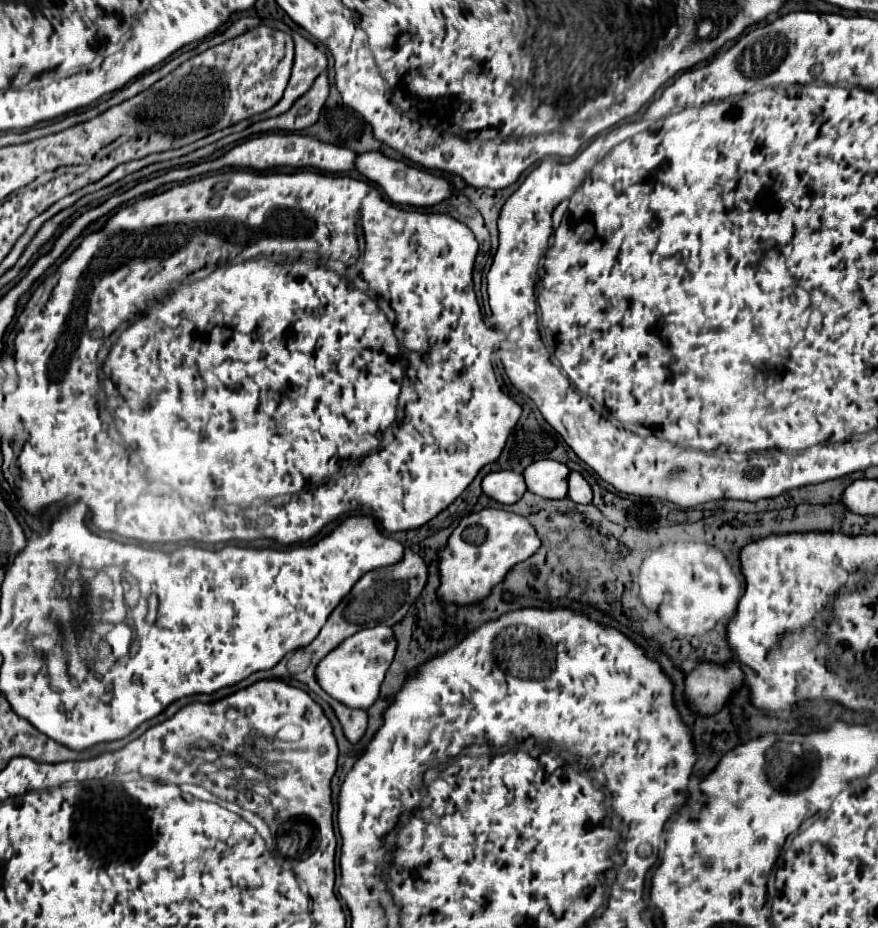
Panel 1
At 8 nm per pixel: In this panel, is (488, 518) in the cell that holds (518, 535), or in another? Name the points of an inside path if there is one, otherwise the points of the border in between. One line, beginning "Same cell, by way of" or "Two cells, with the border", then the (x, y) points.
Same cell, by way of (521, 529)

